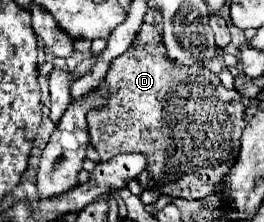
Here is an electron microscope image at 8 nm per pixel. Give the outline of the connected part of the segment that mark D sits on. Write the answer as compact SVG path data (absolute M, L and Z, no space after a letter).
M155 29L141 33L127 53L111 63L103 81L109 87L109 103L105 111L93 111L93 115L89 115L91 145L97 149L101 161L109 161L119 153L143 153L147 157L147 171L155 183L155 191L141 193L145 205L155 203L161 195L173 199L205 199L211 195L221 175L225 175L233 159L237 159L241 127L245 127L245 123L241 123L241 113L245 109L241 105L241 95L235 89L223 87L219 77L205 67L193 65L177 69L165 57L165 45L159 43Z

